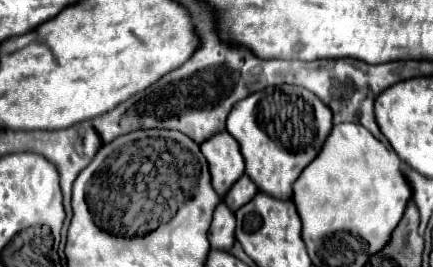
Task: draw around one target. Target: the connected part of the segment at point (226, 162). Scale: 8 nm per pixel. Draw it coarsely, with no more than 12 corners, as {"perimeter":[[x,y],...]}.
{"perimeter":[[227,131],[203,141],[211,183],[223,197],[245,169]]}

